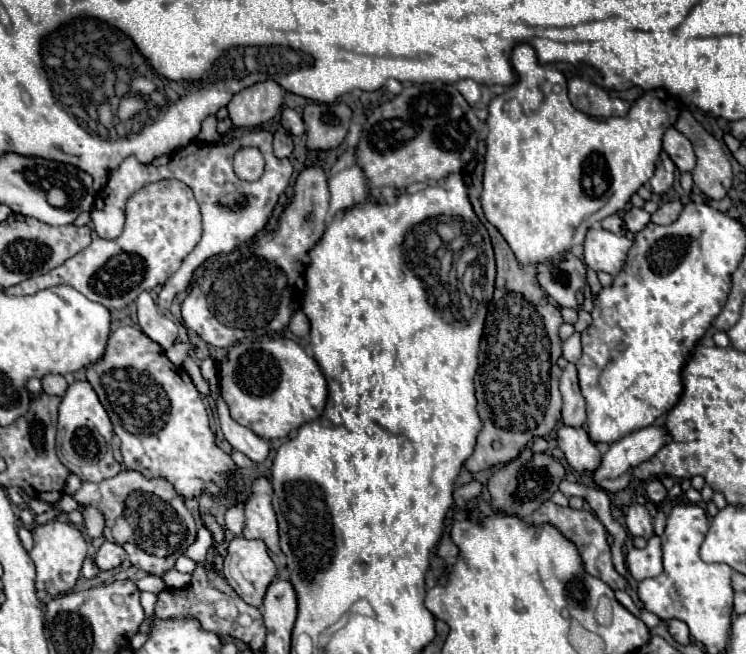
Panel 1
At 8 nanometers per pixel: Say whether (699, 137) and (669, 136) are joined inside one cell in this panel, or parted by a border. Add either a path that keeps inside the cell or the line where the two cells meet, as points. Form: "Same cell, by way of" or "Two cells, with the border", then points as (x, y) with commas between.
Two cells, with the border (672, 125), (690, 140), (694, 148), (697, 165), (692, 173)

